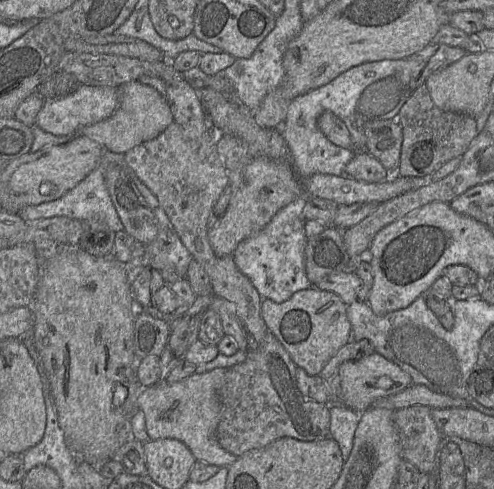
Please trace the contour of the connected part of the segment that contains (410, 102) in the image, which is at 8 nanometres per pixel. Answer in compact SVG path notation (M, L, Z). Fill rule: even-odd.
M421 85L411 93L397 119L403 134L398 175L403 177L426 176L449 160L461 157L478 134L474 117L439 109L426 85Z

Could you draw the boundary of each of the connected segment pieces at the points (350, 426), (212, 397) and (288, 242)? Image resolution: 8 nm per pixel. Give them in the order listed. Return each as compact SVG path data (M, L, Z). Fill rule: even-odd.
M330 404L329 436L339 445L342 458L346 461L353 448L355 431L359 423L359 413L343 406Z
M216 368L194 373L175 383L158 383L142 388L138 394L137 405L144 413L149 439L176 439L183 442L198 461L217 467L232 465L238 457L222 448L217 439L220 389L226 372L225 368Z
M304 192L281 208L271 221L255 235L244 239L232 253L238 269L247 276L262 298L276 303L287 301L300 290L312 287L305 270L306 218L303 209L310 195Z

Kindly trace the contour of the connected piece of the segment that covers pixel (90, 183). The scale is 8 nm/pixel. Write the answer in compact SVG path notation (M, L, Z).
M104 151L98 166L74 188L56 200L44 202L39 205L28 206L22 210L20 215L27 222L55 216L65 216L80 221L84 221L89 218L102 218L108 227L115 233L124 230L124 226L117 214L115 206L112 203L112 199L105 183L105 175L107 169L111 165L125 166L124 154Z

